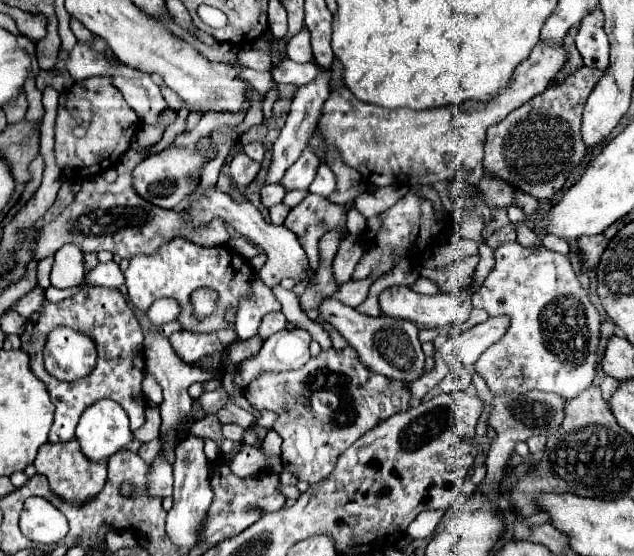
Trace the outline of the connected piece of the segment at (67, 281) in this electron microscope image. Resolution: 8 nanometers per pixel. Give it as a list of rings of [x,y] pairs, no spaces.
[[[63,246],[57,252],[53,270],[51,270],[51,284],[55,288],[73,288],[83,282],[83,254],[77,246]]]

